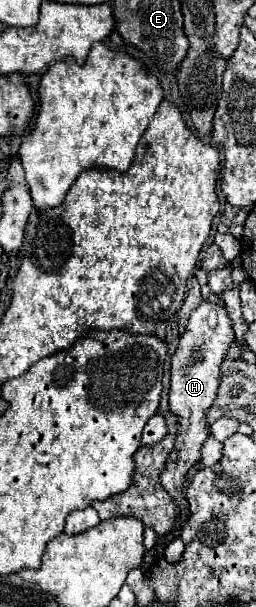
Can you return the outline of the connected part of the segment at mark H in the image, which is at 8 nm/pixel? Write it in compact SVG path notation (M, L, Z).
M204 300L190 316L186 332L180 336L176 354L172 356L170 364L170 410L180 416L180 432L178 432L178 448L170 454L170 464L166 466L166 472L162 472L162 486L178 500L180 506L180 518L176 524L184 524L188 518L188 504L182 498L182 486L186 472L198 462L200 458L200 448L204 440L208 438L210 428L204 422L204 414L210 408L210 402L216 398L216 388L218 388L218 378L220 378L220 364L234 342L234 330L232 330L232 320L228 316L228 310L224 304L208 302Z

